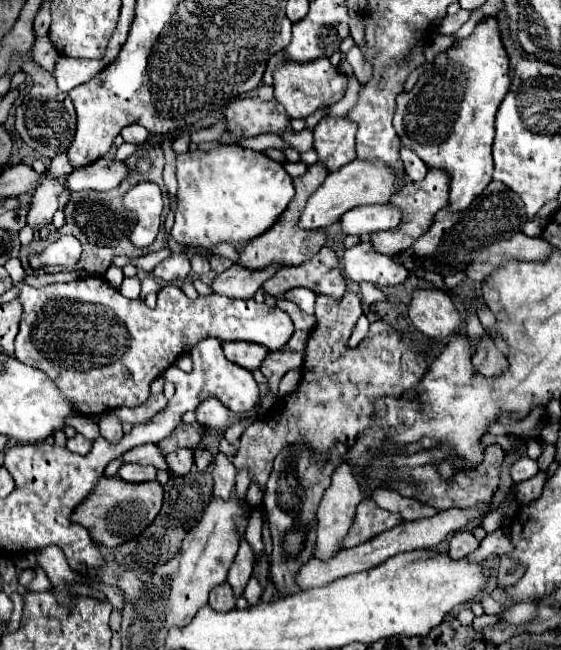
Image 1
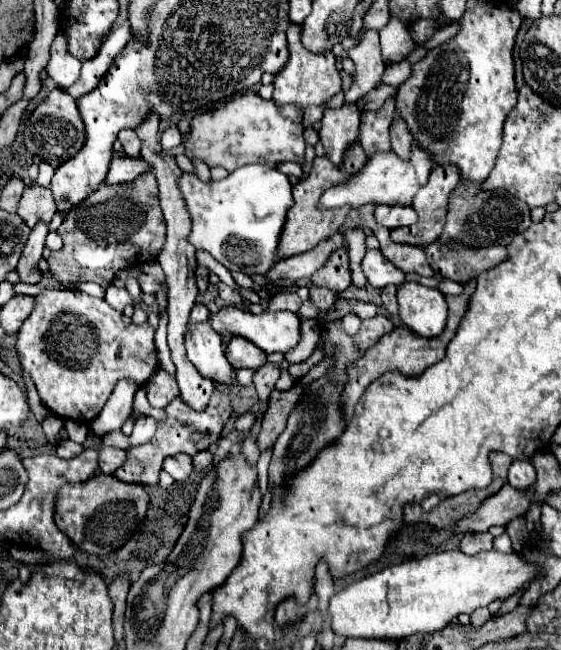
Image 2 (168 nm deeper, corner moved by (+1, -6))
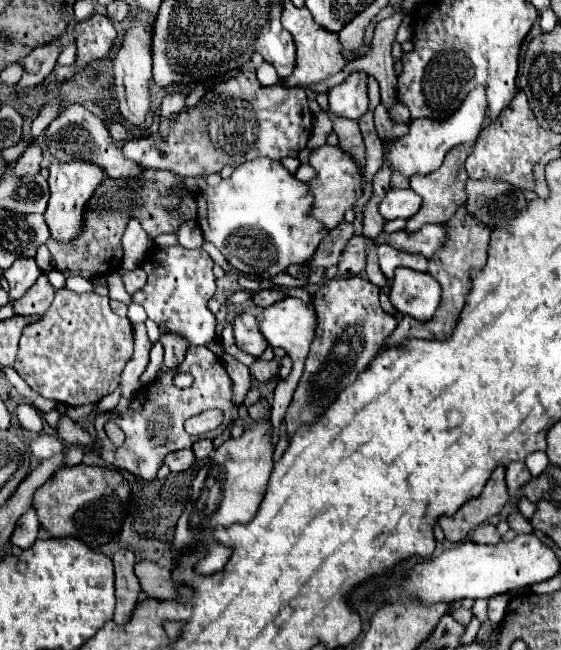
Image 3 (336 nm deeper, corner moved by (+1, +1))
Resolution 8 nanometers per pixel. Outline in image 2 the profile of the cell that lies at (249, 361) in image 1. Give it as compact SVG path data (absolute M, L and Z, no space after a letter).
M233 336L231 342L229 342L227 360L231 362L231 366L235 370L239 370L239 368L257 370L257 368L261 368L267 362L267 354L261 348L253 346L249 340L245 340L241 336Z

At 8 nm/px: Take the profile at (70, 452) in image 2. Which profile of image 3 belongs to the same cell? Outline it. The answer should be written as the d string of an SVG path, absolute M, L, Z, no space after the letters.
M41 433L35 441L31 441L31 453L35 457L39 457L39 459L49 459L49 457L53 457L57 453L63 453L63 449L65 449L63 441L59 437L55 437L55 435Z

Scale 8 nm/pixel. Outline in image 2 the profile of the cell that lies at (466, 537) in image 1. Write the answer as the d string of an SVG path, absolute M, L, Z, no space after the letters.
M469 532L461 540L461 552L477 554L481 550L493 548L493 536L489 532Z

